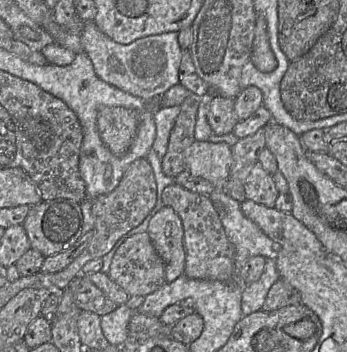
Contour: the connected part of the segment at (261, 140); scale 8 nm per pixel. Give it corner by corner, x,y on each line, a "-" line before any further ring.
259,129
253,135
241,138
230,147
232,163
222,191
233,199
243,202
246,199
244,183
253,165
258,161
258,153
266,147
265,130

